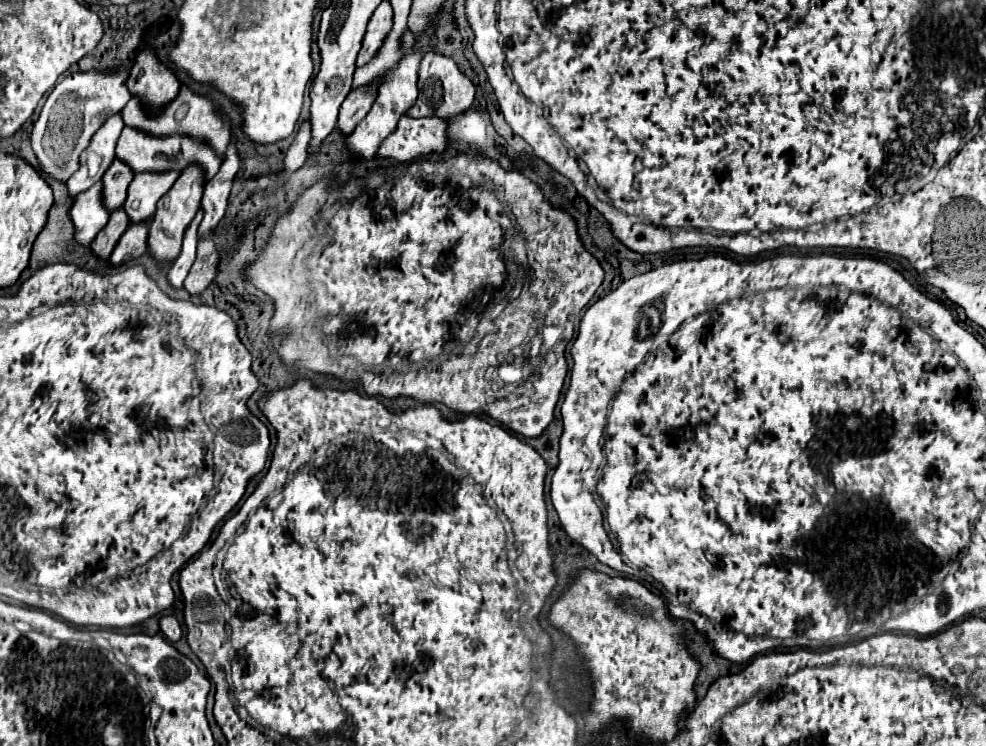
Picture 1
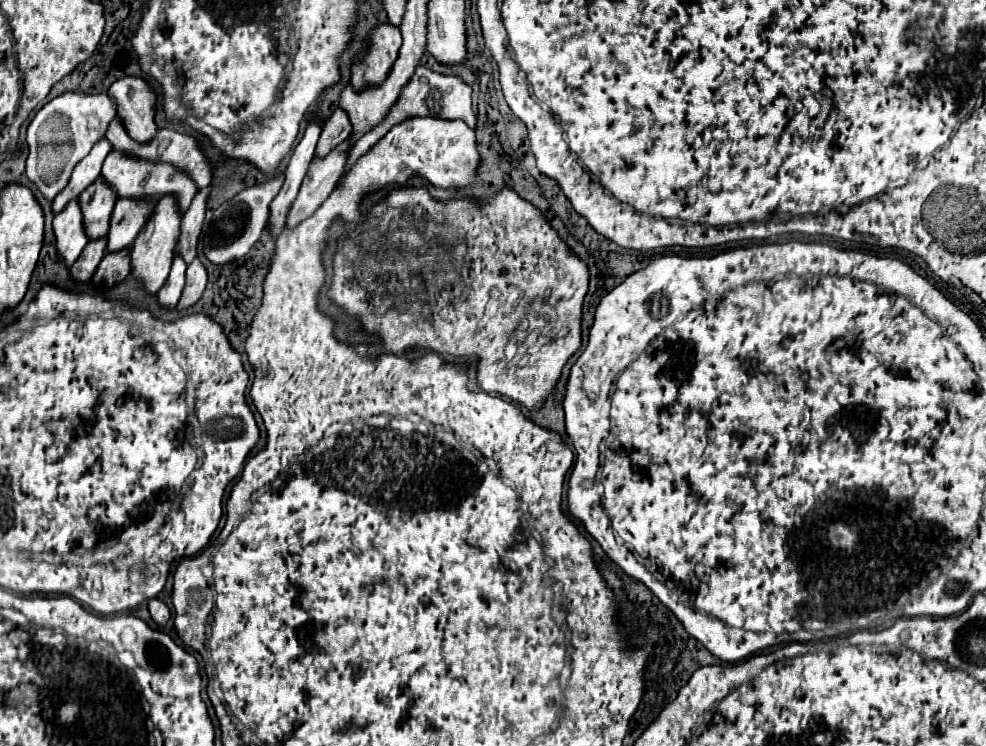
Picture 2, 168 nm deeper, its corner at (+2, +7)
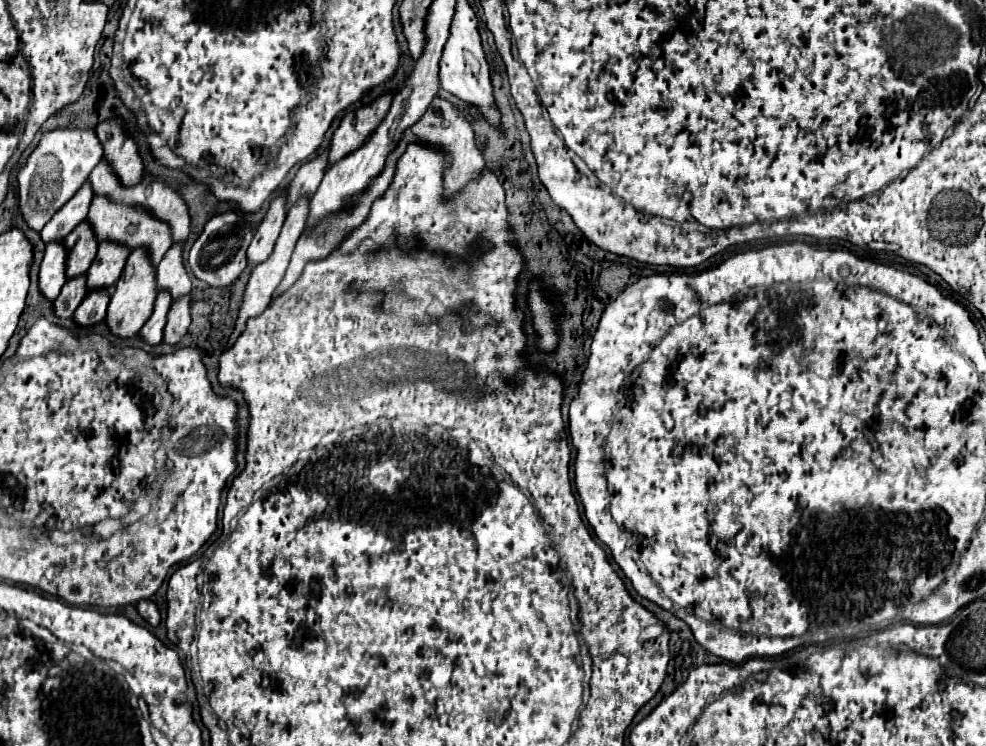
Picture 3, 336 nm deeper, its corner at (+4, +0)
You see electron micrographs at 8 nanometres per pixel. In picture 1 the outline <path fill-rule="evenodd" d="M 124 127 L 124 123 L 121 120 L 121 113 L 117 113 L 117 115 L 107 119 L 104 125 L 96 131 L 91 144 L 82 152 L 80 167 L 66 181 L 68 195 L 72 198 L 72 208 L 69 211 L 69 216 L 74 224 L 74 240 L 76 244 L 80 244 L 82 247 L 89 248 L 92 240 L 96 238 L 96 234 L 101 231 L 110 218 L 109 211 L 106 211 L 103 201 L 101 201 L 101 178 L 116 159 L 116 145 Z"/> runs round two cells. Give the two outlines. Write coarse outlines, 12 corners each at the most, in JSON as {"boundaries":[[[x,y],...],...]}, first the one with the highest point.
{"boundaries":[[[121,113],[96,131],[66,181],[70,198],[80,196],[115,161],[124,130]],[[101,182],[72,199],[76,244],[87,247],[108,223]]]}

